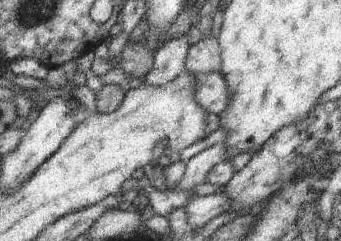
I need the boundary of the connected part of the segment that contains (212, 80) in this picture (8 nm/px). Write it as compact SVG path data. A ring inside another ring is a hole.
M221 73L196 75L194 98L207 114L220 115L229 103L227 92L226 81Z

